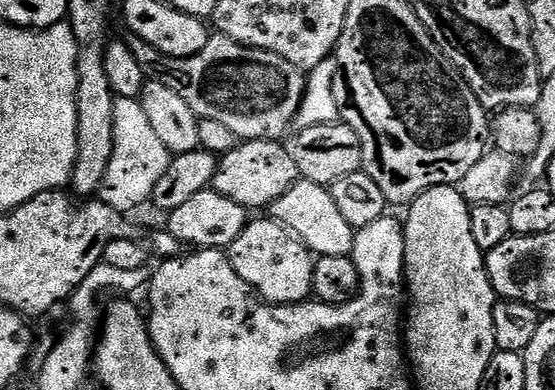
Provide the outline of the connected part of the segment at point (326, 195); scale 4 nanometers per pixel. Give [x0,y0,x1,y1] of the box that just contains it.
[272,178,356,258]

